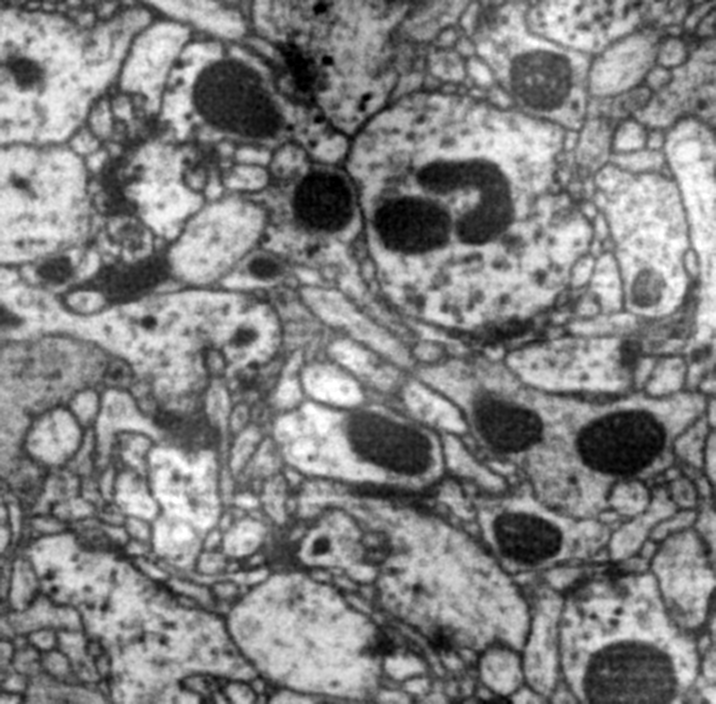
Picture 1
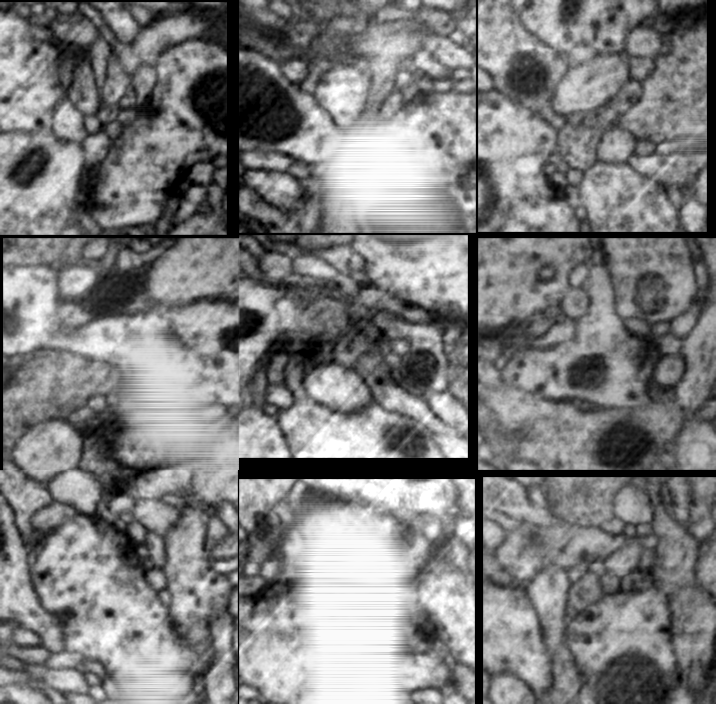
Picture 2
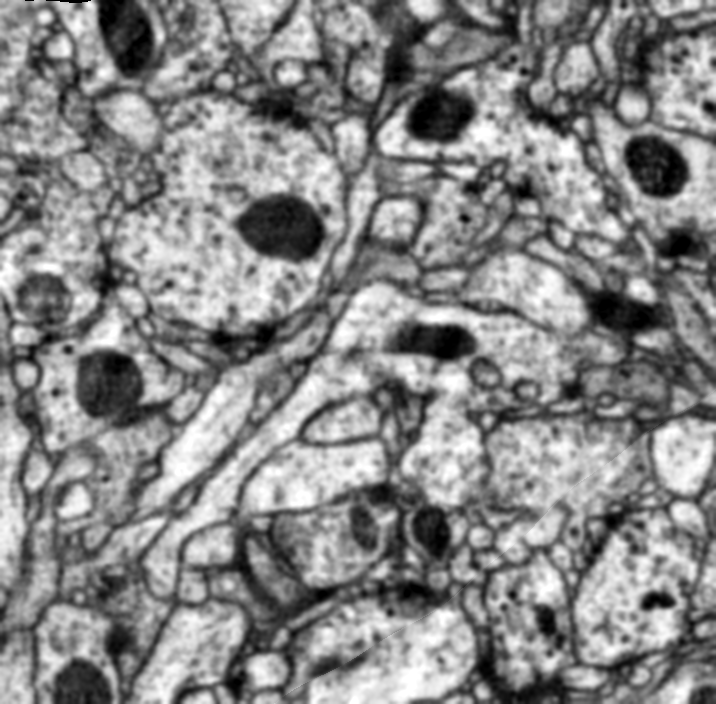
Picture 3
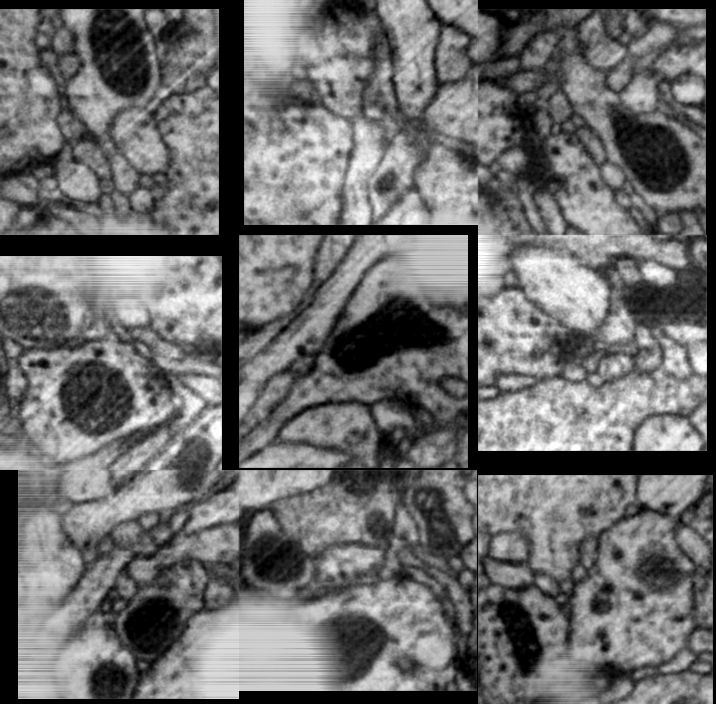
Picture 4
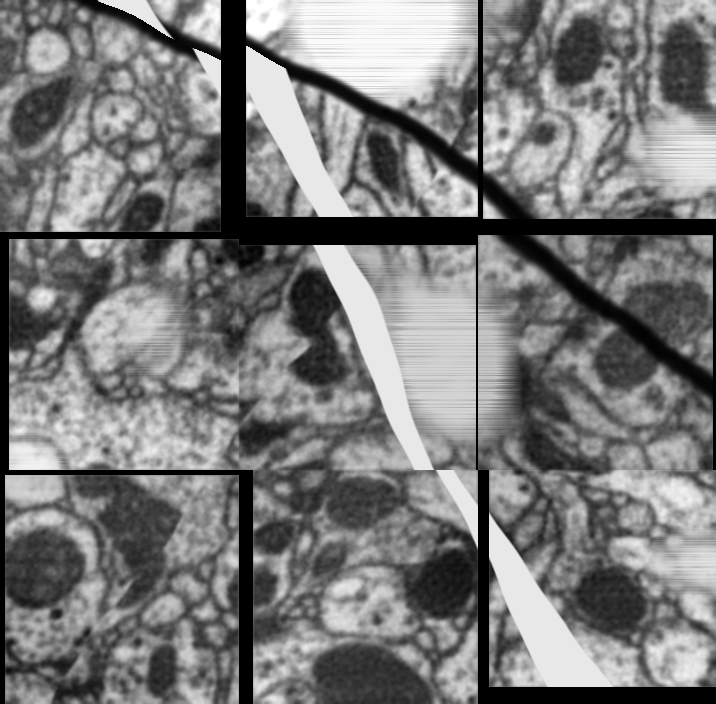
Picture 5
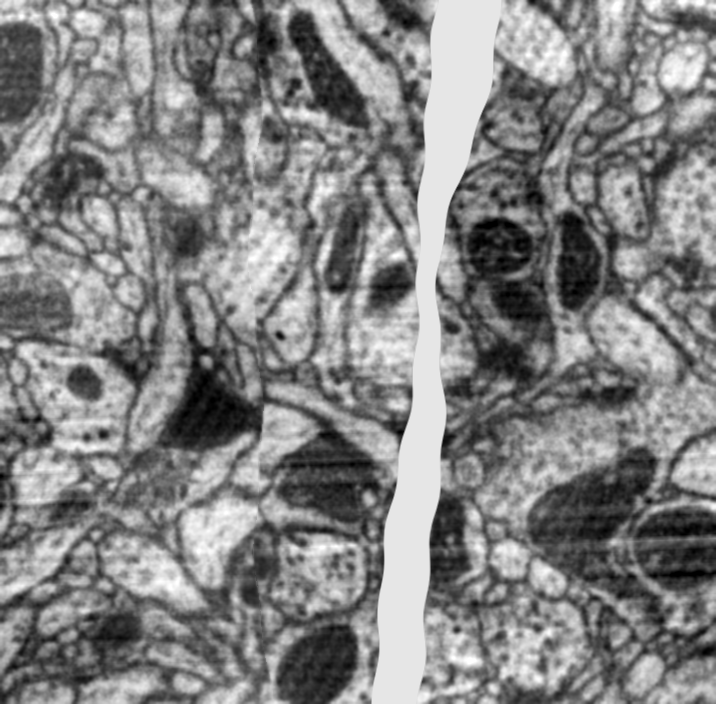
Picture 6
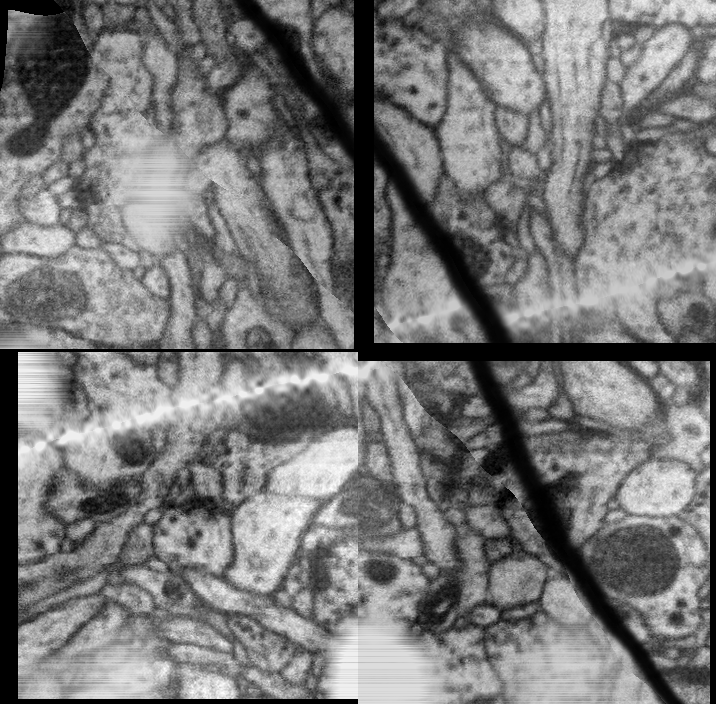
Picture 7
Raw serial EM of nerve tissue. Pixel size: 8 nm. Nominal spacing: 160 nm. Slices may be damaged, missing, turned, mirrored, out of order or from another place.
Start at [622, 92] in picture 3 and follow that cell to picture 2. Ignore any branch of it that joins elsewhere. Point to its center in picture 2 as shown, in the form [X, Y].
[68, 124]

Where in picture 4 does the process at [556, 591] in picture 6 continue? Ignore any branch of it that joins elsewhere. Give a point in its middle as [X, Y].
[512, 576]

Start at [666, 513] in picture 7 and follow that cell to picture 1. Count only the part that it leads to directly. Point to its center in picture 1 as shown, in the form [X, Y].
[54, 437]

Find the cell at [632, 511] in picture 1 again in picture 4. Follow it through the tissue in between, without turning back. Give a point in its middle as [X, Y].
[89, 480]

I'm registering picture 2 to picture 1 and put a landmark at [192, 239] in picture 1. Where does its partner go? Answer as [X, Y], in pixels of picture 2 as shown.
[195, 242]

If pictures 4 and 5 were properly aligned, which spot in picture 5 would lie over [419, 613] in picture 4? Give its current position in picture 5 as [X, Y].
[272, 653]

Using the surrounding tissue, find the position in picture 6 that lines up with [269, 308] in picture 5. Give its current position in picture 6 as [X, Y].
[460, 305]

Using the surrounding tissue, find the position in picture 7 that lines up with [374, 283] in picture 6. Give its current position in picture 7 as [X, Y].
[402, 269]

